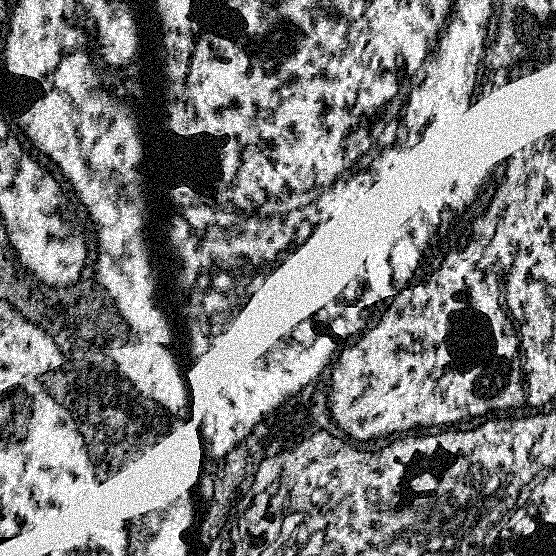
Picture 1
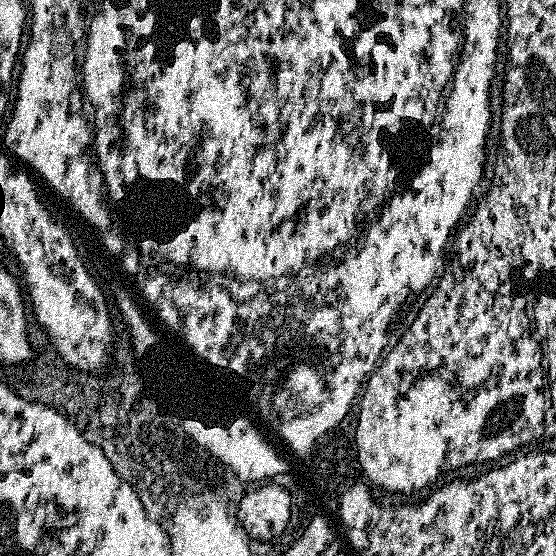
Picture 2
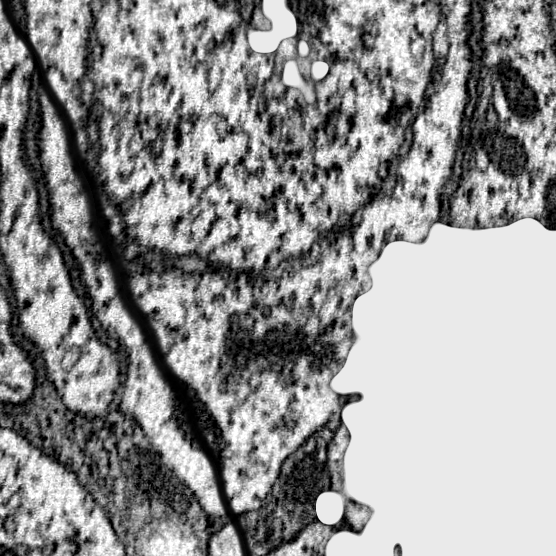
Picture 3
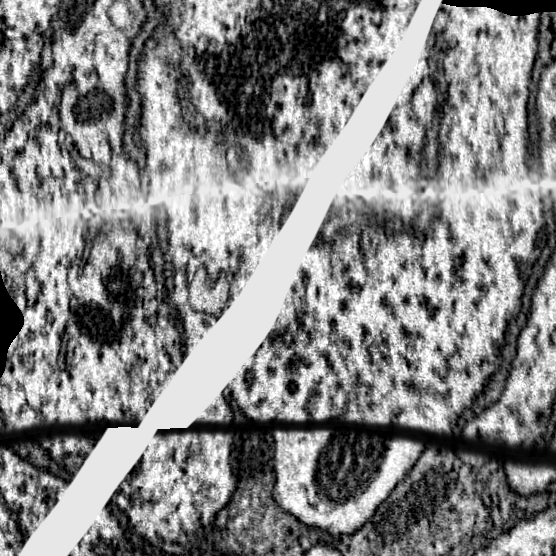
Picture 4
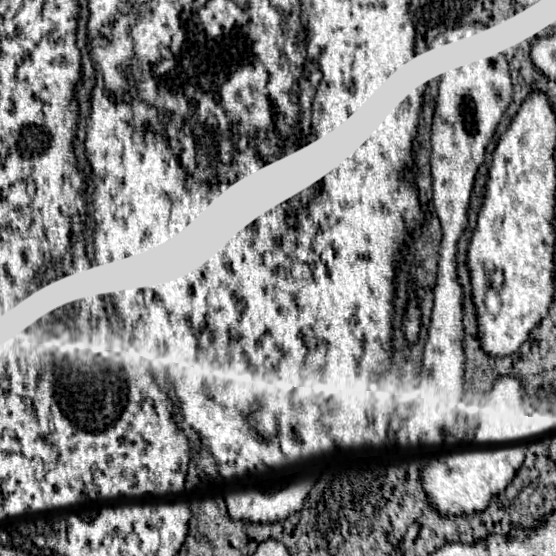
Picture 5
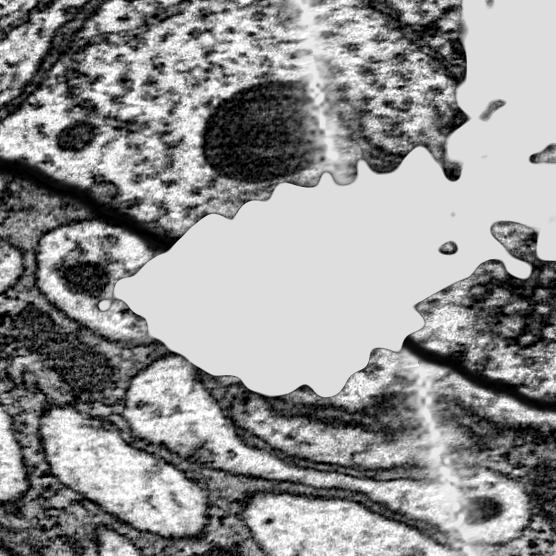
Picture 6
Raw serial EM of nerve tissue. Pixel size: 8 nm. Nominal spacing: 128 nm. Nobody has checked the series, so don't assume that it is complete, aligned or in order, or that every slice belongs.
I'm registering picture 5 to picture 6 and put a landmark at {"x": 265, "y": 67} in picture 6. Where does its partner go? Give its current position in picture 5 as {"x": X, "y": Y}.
{"x": 27, "y": 392}

